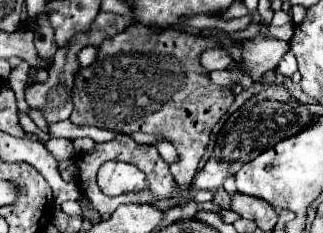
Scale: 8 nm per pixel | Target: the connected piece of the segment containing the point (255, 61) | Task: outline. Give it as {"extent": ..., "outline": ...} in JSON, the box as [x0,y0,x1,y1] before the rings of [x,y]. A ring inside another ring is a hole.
{"extent":[240,35,290,79],"outline":[[[258,35],[258,37],[244,43],[244,51],[242,51],[244,61],[240,63],[240,67],[252,79],[260,79],[260,75],[278,67],[278,61],[282,59],[282,55],[288,49],[290,47],[284,41],[264,39]]]}

